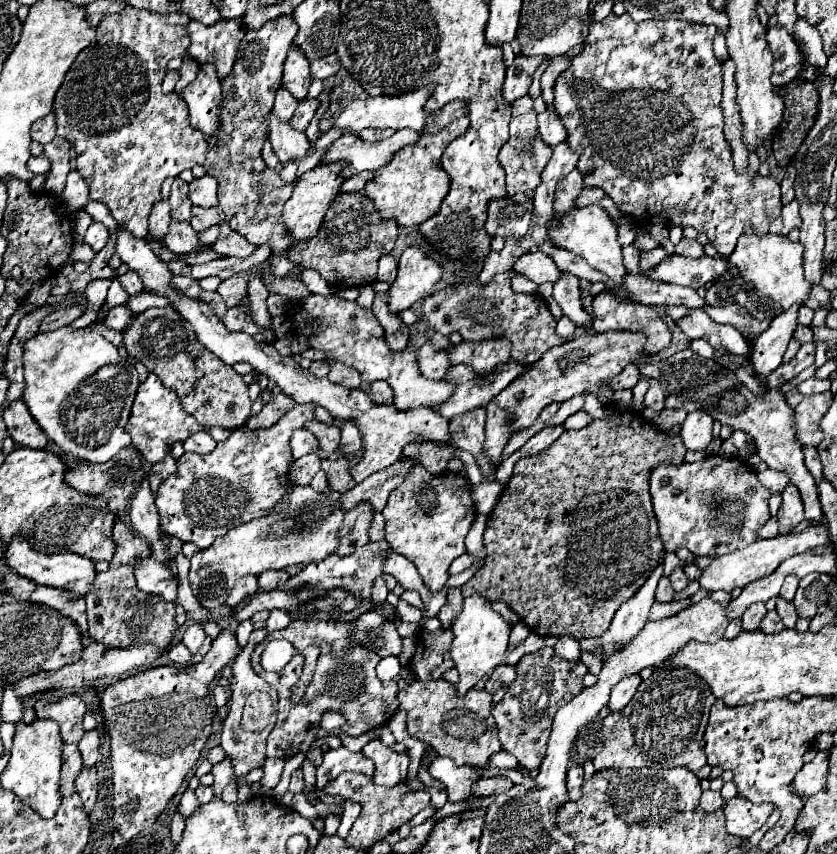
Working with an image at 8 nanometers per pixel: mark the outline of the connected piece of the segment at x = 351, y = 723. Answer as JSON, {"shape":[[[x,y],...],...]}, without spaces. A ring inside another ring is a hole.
{"shape":[[[293,619],[287,629],[269,633],[265,637],[265,641],[255,647],[255,651],[251,655],[251,665],[253,665],[255,673],[261,675],[279,693],[279,713],[277,713],[277,723],[267,739],[267,757],[287,759],[295,753],[309,751],[311,743],[321,739],[319,719],[321,719],[321,713],[327,709],[335,709],[347,717],[347,725],[343,725],[341,731],[351,735],[351,737],[359,737],[373,727],[385,725],[393,717],[393,713],[397,711],[397,705],[399,705],[399,701],[395,701],[395,695],[399,691],[397,683],[395,681],[381,681],[375,675],[375,665],[379,663],[381,657],[373,651],[367,651],[367,655],[365,653],[357,655],[351,649],[355,643],[347,643],[349,633],[351,633],[349,622]],[[271,639],[287,639],[293,643],[295,649],[299,649],[299,653],[293,655],[293,659],[279,673],[267,673],[259,663],[259,657],[265,649],[265,643]],[[309,645],[321,647],[321,654],[318,657],[313,679],[309,683],[301,703],[291,703],[291,687],[299,681],[301,671],[303,671],[301,651]]]}

